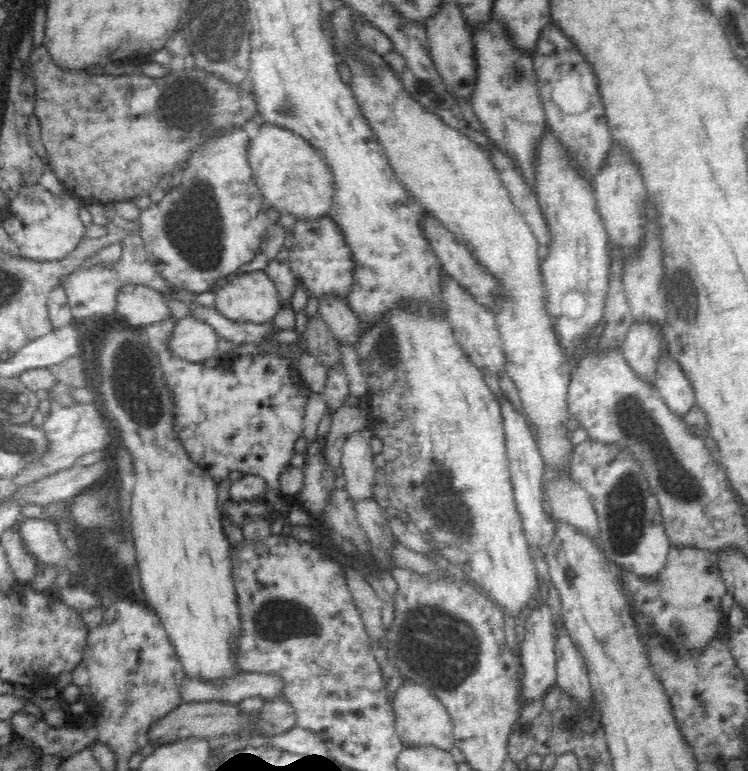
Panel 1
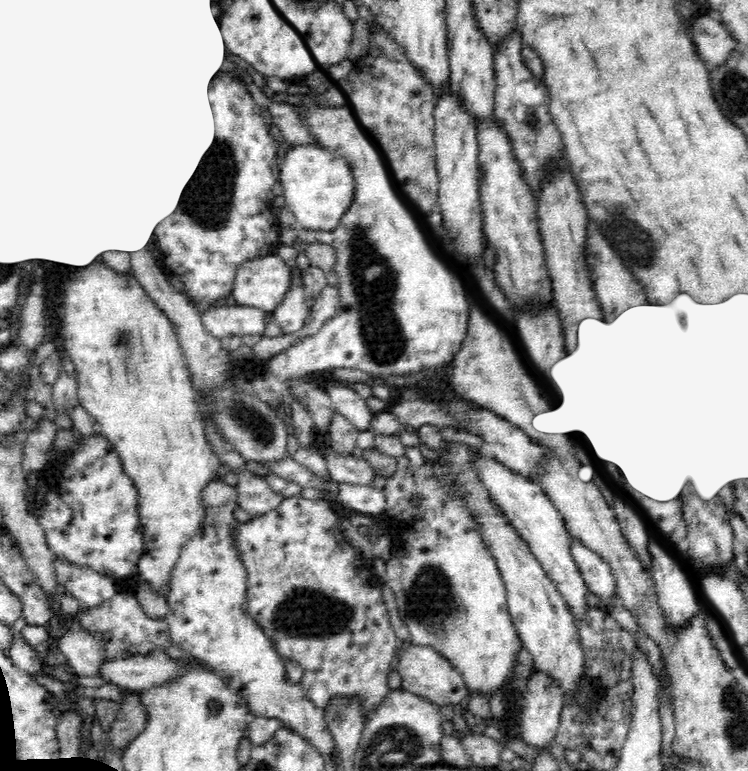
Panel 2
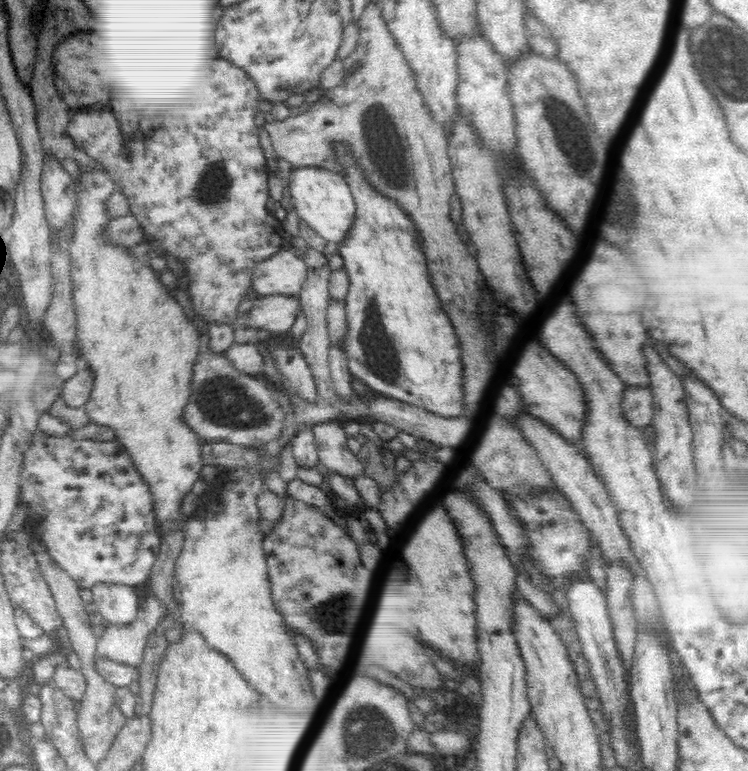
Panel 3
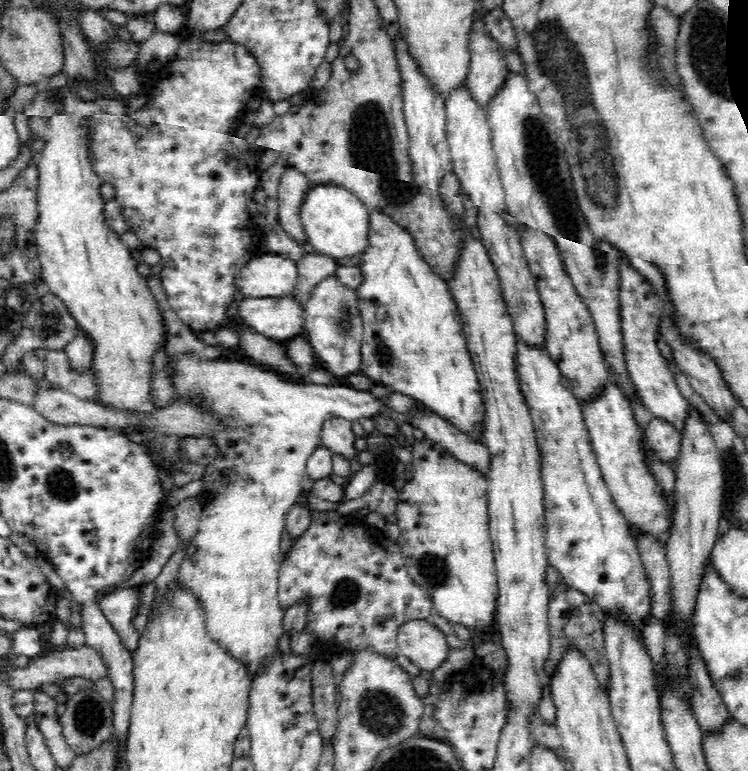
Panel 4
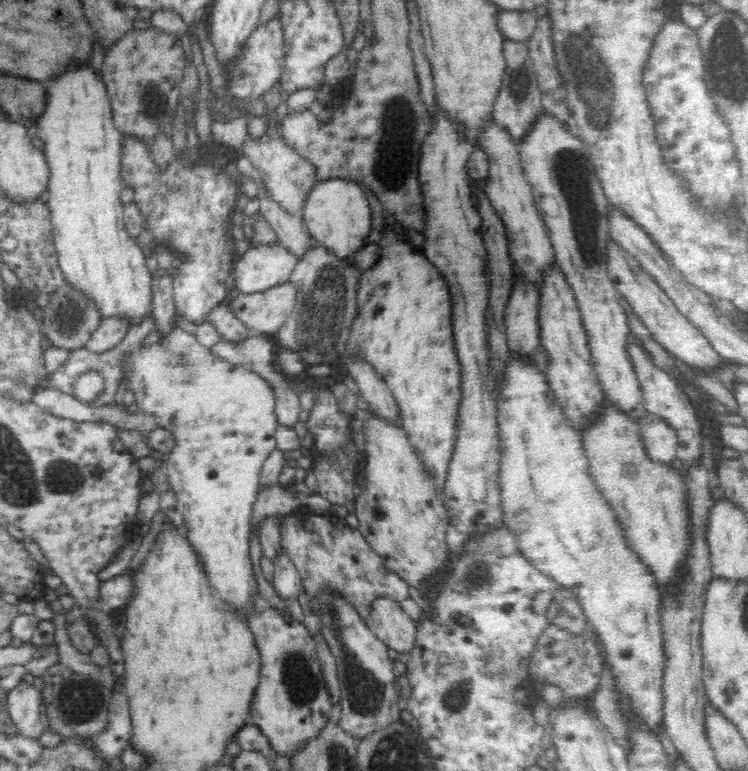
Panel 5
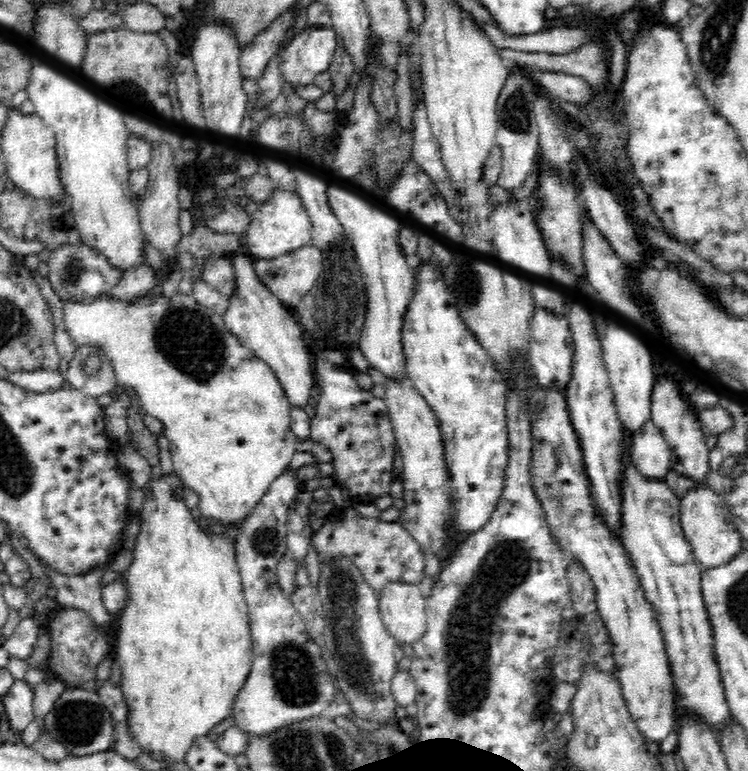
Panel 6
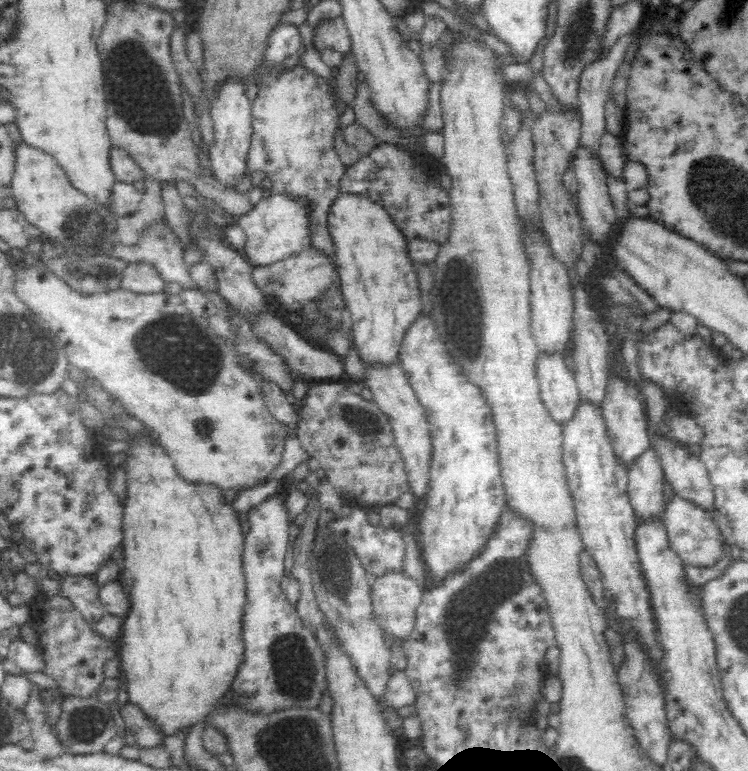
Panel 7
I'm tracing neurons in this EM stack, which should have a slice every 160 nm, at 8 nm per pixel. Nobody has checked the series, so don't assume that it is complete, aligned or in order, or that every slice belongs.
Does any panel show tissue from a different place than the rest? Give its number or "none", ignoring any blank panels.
none

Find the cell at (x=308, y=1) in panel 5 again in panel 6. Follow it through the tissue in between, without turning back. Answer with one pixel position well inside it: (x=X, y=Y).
(x=310, y=52)

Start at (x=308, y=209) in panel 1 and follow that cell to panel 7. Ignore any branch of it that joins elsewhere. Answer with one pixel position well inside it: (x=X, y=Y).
(x=379, y=281)

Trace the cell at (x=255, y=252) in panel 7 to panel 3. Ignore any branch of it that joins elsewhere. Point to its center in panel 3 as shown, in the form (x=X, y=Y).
(x=283, y=274)

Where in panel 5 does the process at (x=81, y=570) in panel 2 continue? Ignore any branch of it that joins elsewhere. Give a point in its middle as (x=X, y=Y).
(x=116, y=593)

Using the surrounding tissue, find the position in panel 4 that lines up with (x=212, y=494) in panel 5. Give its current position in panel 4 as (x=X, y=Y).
(x=242, y=503)

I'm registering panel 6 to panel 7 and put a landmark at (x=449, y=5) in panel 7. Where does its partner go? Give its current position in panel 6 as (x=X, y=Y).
(x=444, y=15)

